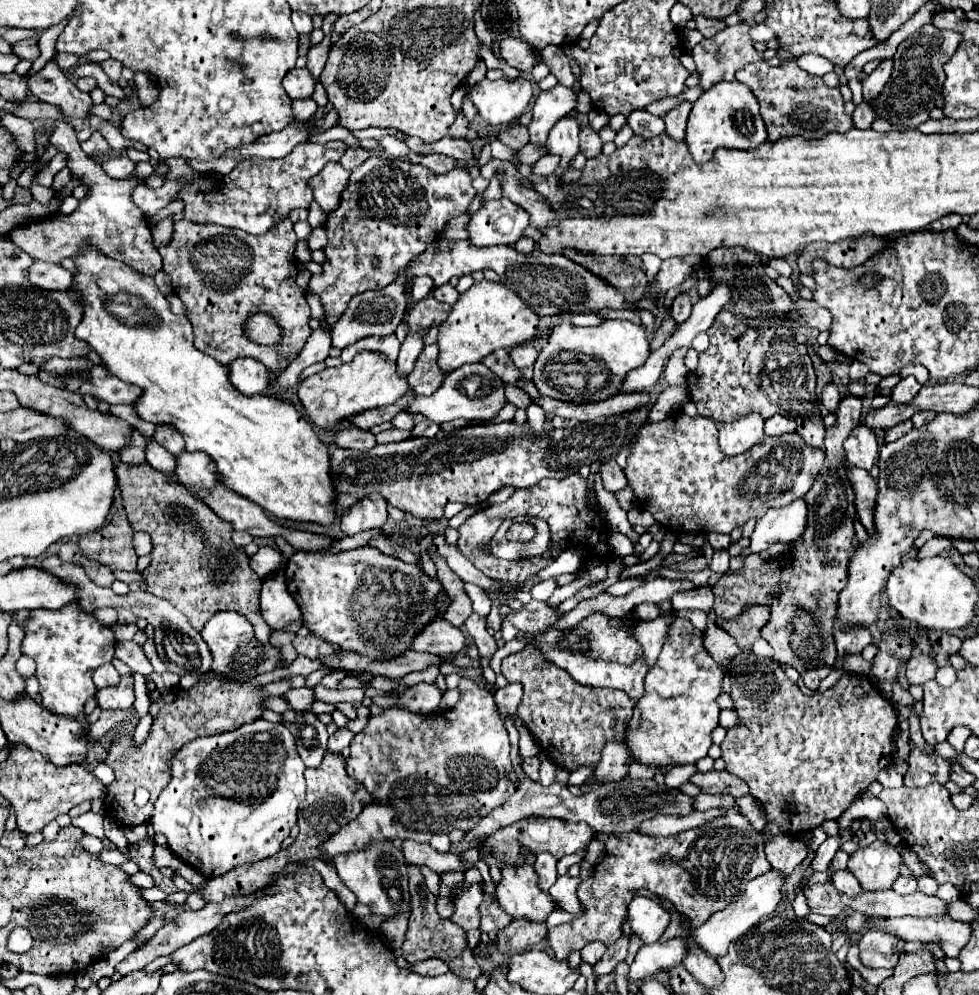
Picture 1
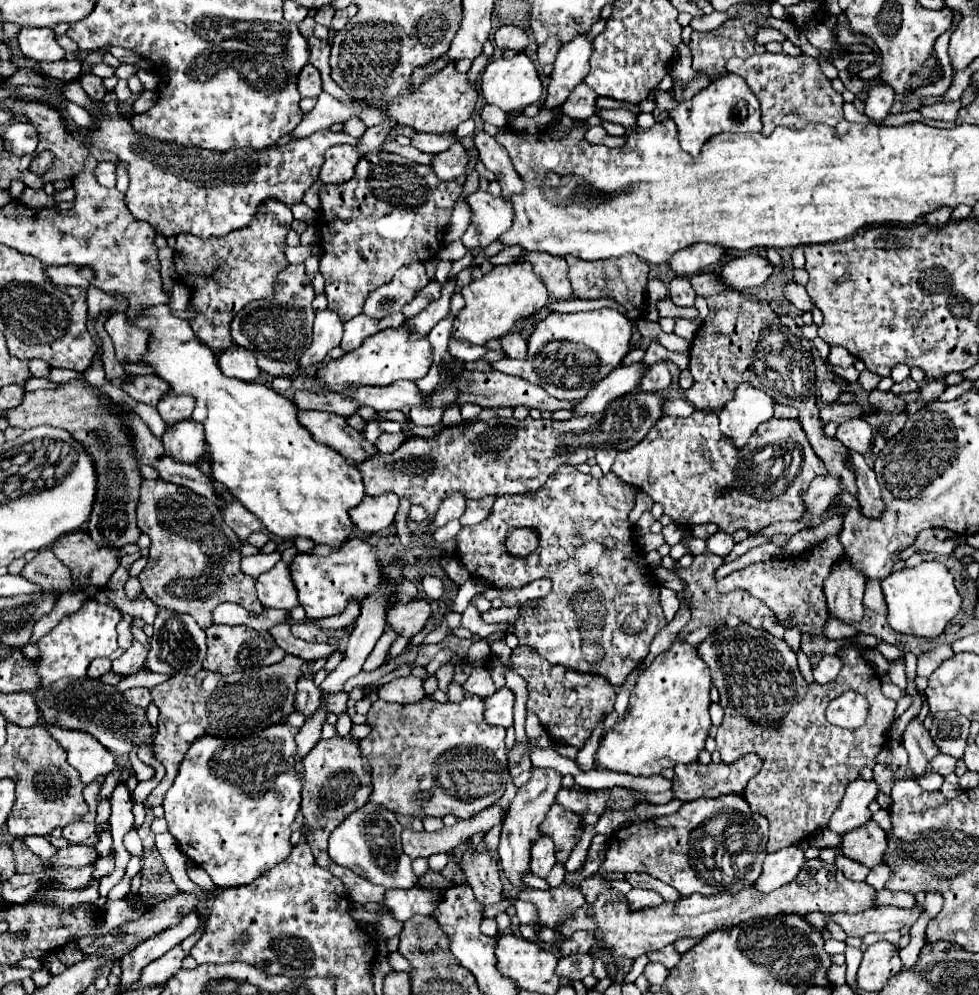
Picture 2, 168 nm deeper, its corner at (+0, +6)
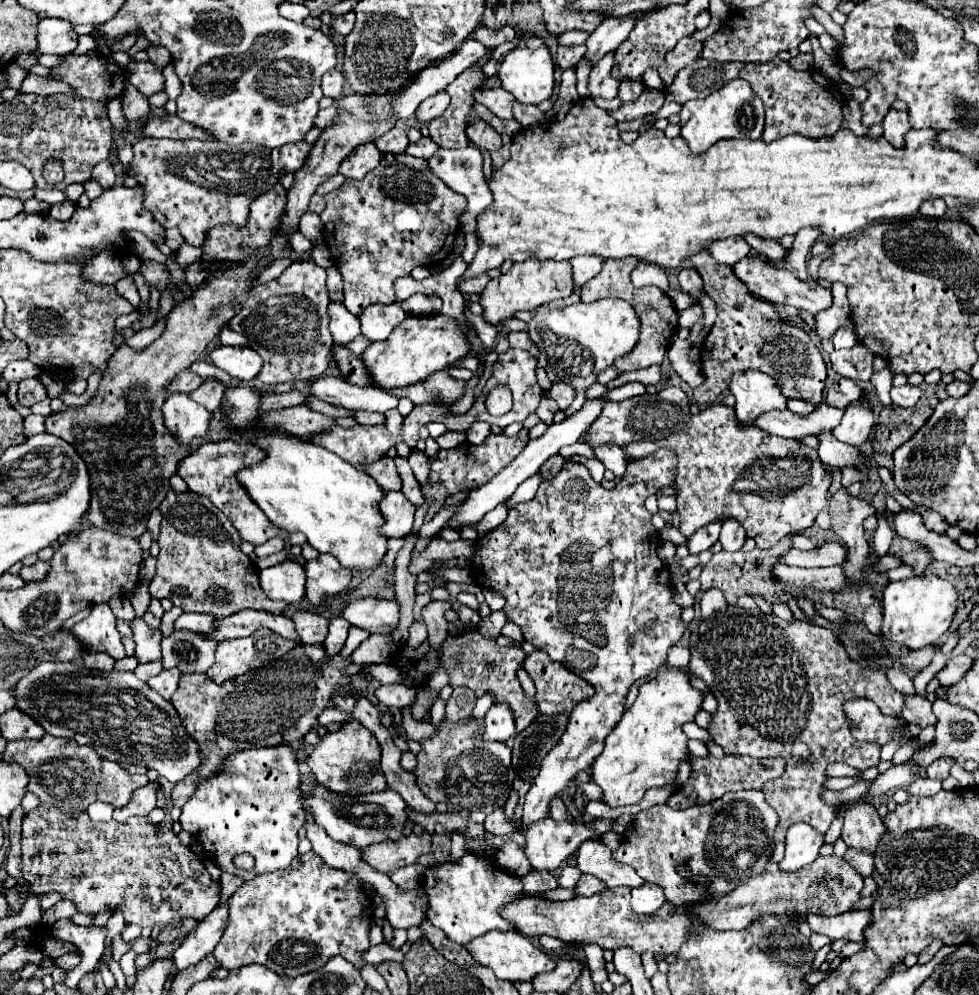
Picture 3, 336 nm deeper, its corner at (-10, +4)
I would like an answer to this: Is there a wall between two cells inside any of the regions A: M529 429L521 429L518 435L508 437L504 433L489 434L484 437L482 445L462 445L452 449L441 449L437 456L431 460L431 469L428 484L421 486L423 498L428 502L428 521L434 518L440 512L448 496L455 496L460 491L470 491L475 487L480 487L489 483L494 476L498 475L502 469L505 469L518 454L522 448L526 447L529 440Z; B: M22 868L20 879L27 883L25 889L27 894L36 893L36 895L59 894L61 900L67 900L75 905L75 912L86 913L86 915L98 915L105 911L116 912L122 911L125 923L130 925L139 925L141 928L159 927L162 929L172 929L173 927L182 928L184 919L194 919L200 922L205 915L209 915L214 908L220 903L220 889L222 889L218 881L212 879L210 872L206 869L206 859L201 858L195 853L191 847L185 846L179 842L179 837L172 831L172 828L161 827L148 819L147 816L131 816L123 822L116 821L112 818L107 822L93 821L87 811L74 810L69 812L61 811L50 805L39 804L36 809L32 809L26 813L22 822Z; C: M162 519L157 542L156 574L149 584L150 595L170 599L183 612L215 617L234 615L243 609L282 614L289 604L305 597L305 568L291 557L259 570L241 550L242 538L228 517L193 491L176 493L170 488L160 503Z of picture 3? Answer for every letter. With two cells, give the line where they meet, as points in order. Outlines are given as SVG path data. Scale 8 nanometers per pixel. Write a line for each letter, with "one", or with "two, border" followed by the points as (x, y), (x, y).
A: one
B: one
C: two, border (259, 570), (258, 580), (263, 591), (270, 598), (281, 599), (288, 604)

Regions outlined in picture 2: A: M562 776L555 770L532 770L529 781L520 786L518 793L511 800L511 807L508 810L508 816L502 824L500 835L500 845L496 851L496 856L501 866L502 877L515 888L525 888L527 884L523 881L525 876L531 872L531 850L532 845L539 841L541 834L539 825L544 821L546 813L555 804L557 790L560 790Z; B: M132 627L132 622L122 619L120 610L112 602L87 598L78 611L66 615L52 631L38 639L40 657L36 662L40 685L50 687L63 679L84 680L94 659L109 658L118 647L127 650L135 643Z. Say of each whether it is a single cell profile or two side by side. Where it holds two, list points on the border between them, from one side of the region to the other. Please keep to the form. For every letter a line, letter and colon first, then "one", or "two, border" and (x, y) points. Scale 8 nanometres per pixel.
A: one
B: two, border (122, 619), (116, 626), (116, 642), (119, 646)

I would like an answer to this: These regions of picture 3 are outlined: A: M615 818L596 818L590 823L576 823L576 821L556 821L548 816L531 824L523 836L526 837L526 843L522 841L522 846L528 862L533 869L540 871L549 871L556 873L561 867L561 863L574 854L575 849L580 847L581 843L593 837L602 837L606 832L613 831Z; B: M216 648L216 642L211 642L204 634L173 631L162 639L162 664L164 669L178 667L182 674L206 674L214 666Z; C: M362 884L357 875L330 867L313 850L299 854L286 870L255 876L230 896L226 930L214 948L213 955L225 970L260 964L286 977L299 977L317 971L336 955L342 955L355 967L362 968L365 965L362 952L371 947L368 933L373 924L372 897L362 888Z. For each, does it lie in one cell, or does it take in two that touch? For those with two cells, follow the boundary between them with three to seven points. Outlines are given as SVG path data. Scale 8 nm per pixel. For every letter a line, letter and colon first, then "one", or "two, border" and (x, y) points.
A: one
B: one
C: one

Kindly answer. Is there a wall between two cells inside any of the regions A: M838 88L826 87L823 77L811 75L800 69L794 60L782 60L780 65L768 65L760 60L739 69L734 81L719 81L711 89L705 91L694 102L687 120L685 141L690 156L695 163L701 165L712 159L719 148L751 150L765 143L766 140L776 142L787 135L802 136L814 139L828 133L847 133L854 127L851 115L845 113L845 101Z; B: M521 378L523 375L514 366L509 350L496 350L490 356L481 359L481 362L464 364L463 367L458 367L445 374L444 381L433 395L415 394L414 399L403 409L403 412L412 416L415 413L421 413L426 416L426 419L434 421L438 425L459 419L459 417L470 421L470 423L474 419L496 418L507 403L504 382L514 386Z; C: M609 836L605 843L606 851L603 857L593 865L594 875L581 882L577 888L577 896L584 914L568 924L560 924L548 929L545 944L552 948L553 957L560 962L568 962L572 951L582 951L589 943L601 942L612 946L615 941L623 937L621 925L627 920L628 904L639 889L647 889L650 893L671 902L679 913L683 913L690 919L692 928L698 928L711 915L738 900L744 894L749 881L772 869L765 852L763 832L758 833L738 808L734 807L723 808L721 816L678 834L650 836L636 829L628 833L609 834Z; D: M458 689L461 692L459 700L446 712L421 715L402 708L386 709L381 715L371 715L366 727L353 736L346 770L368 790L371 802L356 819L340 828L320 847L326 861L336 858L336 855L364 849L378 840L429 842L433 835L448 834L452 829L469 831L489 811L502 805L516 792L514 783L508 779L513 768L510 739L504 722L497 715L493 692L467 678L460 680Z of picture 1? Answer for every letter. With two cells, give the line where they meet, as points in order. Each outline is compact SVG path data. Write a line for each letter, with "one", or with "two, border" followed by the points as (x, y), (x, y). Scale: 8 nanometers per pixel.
A: two, border (735, 80), (745, 84), (757, 101), (758, 110), (768, 139)
B: two, border (481, 362), (493, 372), (503, 382)
C: one
D: one

